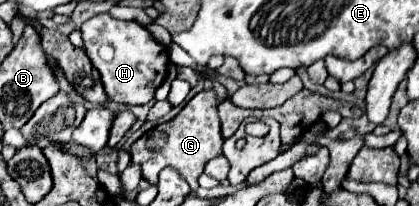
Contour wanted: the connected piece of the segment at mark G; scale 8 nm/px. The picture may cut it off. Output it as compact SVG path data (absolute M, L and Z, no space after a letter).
M199 92L197 96L193 96L183 110L169 122L155 126L153 130L149 130L147 134L143 134L139 140L135 140L131 144L131 164L139 164L143 178L157 186L157 176L163 168L171 166L175 170L181 170L181 176L187 180L187 184L191 186L191 190L197 190L197 178L203 174L203 168L209 160L221 156L223 152L223 134L221 134L221 124L217 112L219 102L215 98L215 92Z

